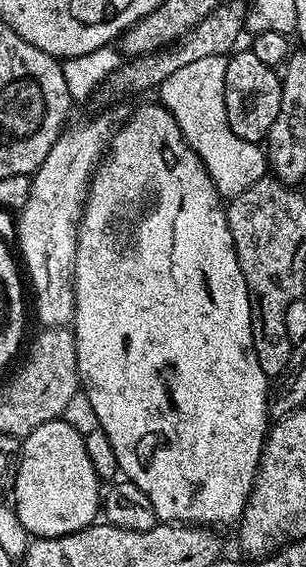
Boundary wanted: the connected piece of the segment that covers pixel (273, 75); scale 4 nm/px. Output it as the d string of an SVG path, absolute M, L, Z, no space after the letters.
M237 50L227 59L225 75L225 105L227 106L227 122L239 138L252 144L261 144L275 126L275 118L279 118L281 109L281 76L277 68L267 66L260 58L255 58L252 50Z

